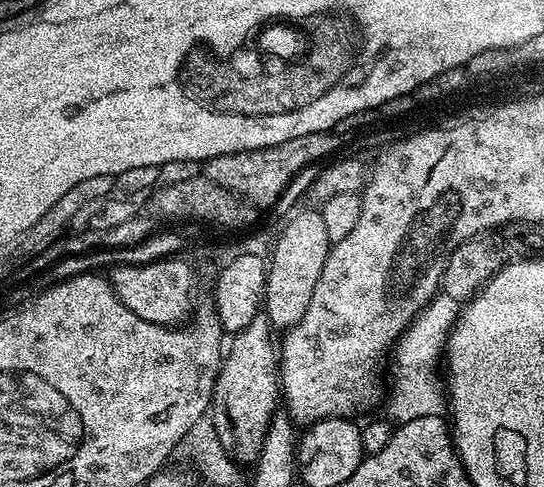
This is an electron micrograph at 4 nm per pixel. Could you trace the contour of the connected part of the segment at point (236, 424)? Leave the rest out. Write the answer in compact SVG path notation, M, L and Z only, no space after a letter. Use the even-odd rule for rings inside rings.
M265 314L252 317L251 323L233 336L234 344L229 344L225 352L222 368L218 370L218 380L214 386L212 418L216 425L216 437L220 437L220 445L239 465L254 465L264 445L265 434L280 405L280 351L276 346L276 335Z

